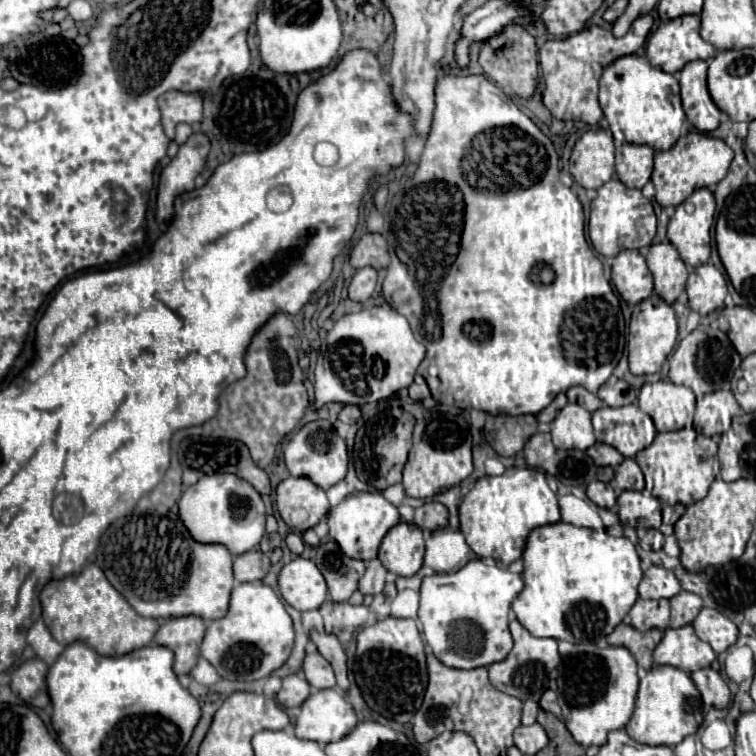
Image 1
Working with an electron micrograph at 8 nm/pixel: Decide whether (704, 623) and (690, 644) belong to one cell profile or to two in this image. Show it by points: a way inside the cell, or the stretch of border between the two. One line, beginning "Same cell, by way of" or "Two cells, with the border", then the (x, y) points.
Two cells, with the border (692, 624), (696, 635), (702, 641), (709, 643), (710, 647), (719, 656)

